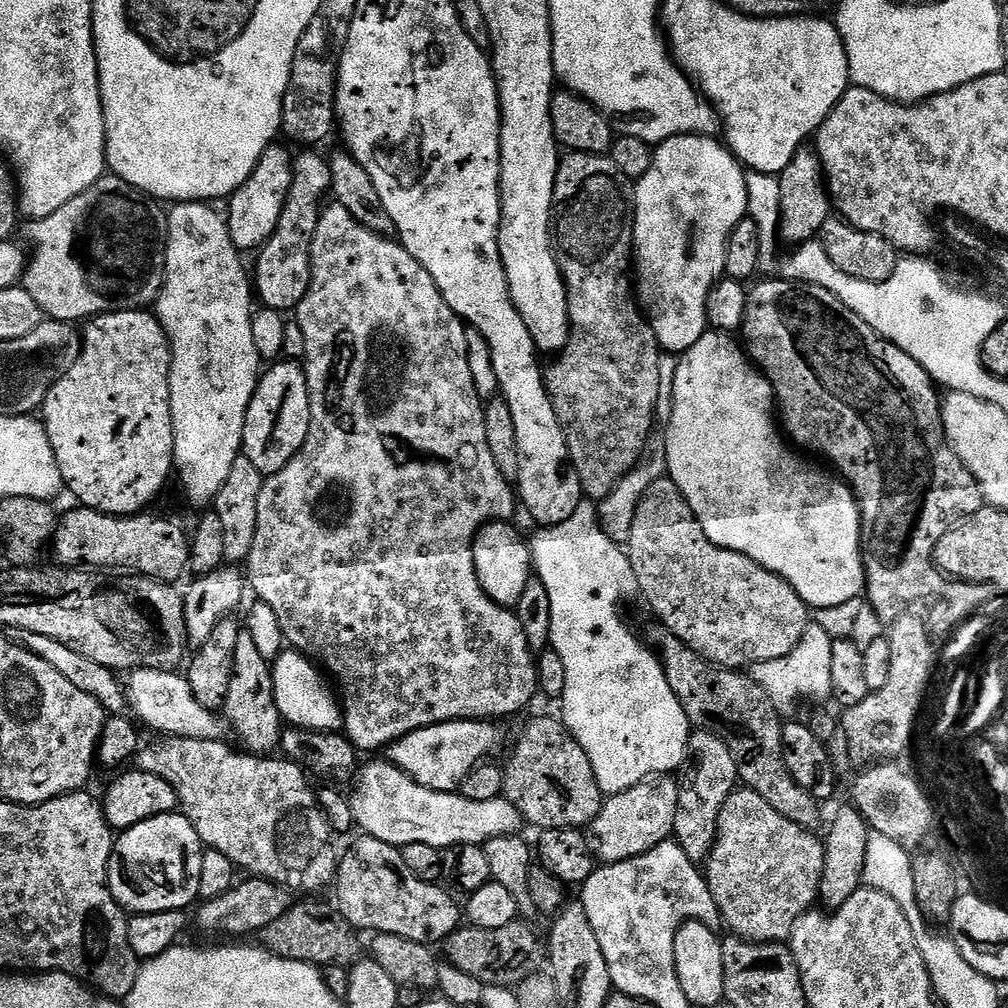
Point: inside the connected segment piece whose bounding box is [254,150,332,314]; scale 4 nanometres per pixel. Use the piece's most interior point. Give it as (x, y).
(284, 269)

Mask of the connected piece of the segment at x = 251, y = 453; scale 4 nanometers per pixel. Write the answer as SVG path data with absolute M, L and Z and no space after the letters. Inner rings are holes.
M281 359L256 382L244 419L242 454L265 478L278 474L302 450L310 430L310 394L303 367L295 359Z

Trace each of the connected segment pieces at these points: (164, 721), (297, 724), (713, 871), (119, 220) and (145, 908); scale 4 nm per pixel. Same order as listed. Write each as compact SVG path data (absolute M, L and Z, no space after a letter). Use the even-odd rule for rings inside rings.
M137 668L129 676L132 677L126 680L126 700L130 708L136 711L135 719L145 729L153 728L160 732L156 734L163 734L165 737L225 739L225 721L213 709L202 706L202 702L194 698L194 690L190 690L187 679L179 671L163 672L157 668Z
M281 652L272 664L272 681L281 721L294 728L307 728L310 732L334 732L341 727L342 704L333 685L326 679L325 673L301 652Z
M741 787L739 790L732 792L730 798L726 798L726 802L722 806L722 814L716 821L718 822L718 830L716 831L716 841L712 847L712 853L706 861L706 879L710 886L710 894L714 894L714 902L720 911L721 921L727 927L729 924L732 927L731 931L745 942L778 944L787 941L791 937L798 918L817 903L820 894L820 883L822 882L822 866L824 865L823 839L819 835L816 837L817 833L815 831L790 822L790 818L782 818L782 814L778 814L778 810L774 810L774 806L770 806L770 802L766 802L766 798L762 798L758 793L752 792L746 787Z
M111 174L101 176L98 182L94 182L94 186L82 190L82 194L78 194L78 198L70 198L70 202L66 202L66 206L61 206L59 210L54 210L54 214L50 214L41 220L33 220L27 226L29 227L28 240L36 247L36 257L33 260L31 257L27 261L22 286L30 294L30 298L34 298L34 302L38 302L41 313L45 317L69 322L84 322L93 316L101 316L107 312L144 310L149 306L155 305L156 299L160 297L160 292L164 288L164 263L166 262L166 246L168 245L168 217L165 209L157 201L153 200L151 196L144 195L134 186L130 186L122 178Z
M179 811L152 816L146 822L138 822L138 826L123 829L115 837L108 867L108 889L121 908L132 914L191 909L200 895L198 878L202 878L202 858L205 851L204 843L198 838L194 826Z

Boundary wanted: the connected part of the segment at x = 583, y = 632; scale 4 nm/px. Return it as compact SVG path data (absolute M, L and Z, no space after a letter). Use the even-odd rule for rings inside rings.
M582 502L578 506L578 510L574 510L574 514L570 514L570 518L566 518L566 522L544 526L539 531L540 533L534 538L531 537L530 540L532 566L535 579L540 580L542 586L546 586L546 594L550 594L550 634L552 635L550 647L556 651L558 658L562 658L562 662L566 666L566 690L562 697L562 705L564 704L562 719L569 734L578 742L578 746L582 746L582 750L586 750L586 758L590 758L590 766L594 766L594 778L598 778L598 786L604 792L605 797L617 796L622 794L622 790L630 790L634 786L638 786L647 776L653 776L659 772L672 774L683 769L688 759L688 738L690 735L686 710L682 710L682 702L678 702L674 690L670 690L670 682L666 682L664 665L659 655L641 637L640 641L624 625L624 620L620 617L620 603L630 599L632 595L635 597L640 591L632 563L628 561L627 551L605 534L597 505L592 502Z

